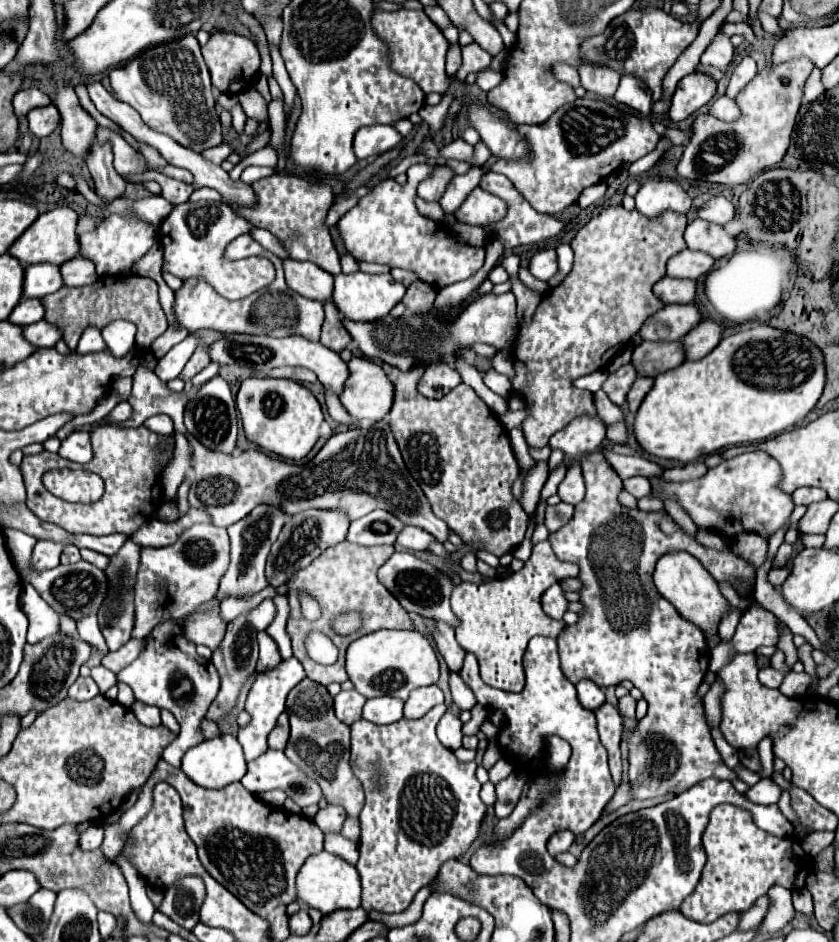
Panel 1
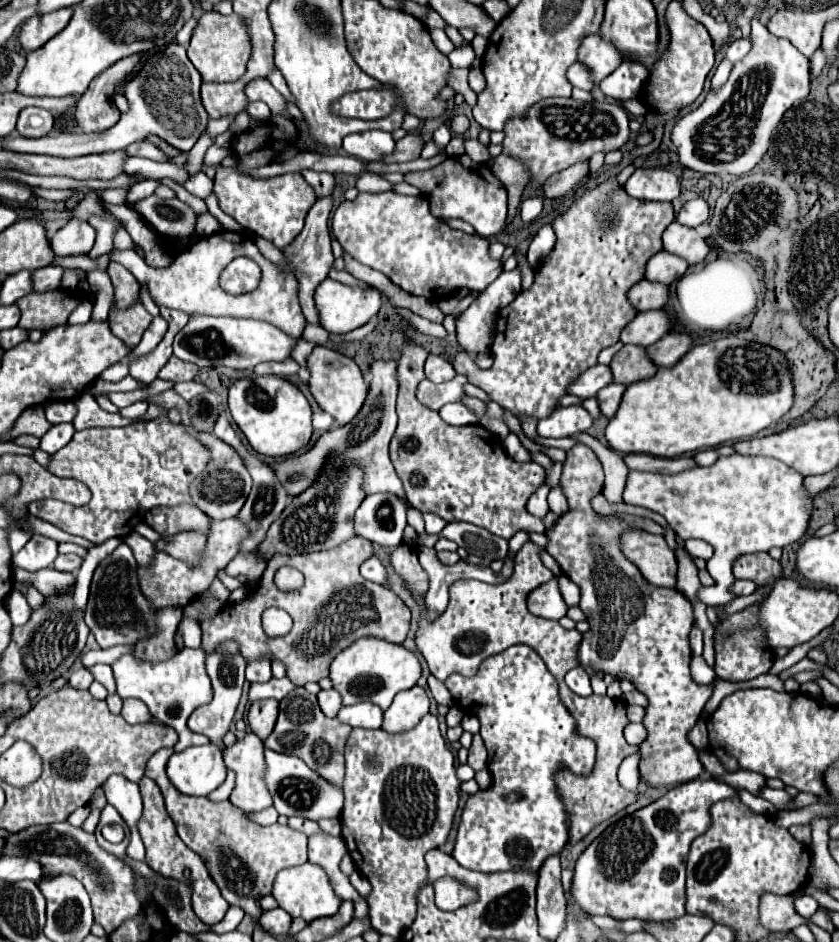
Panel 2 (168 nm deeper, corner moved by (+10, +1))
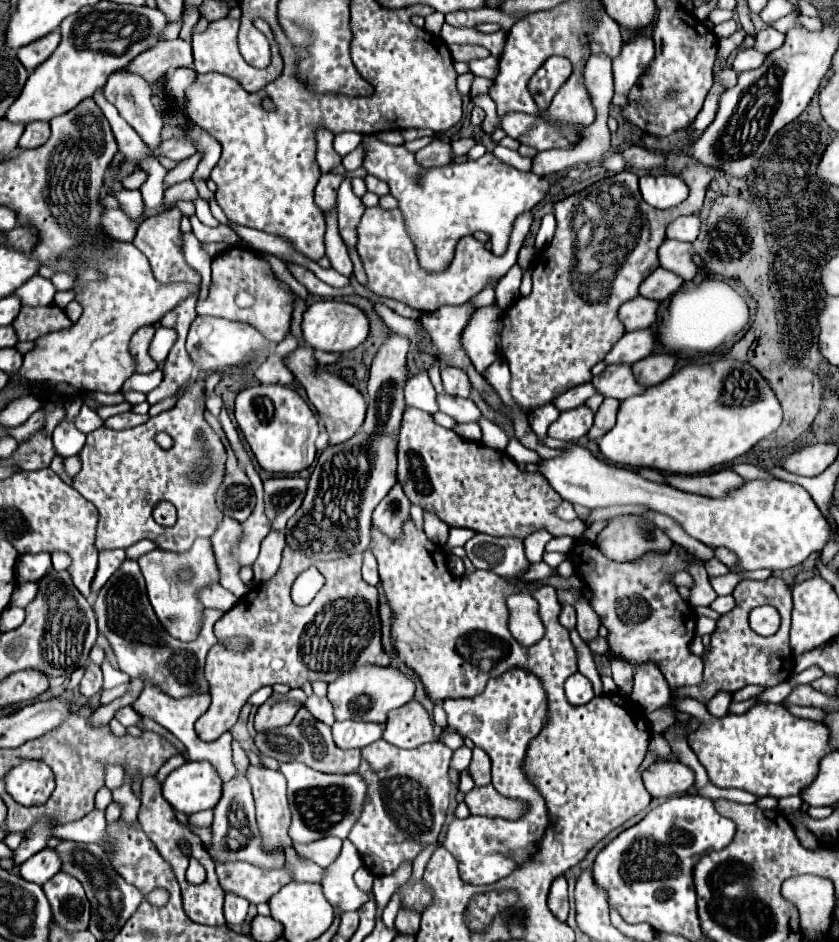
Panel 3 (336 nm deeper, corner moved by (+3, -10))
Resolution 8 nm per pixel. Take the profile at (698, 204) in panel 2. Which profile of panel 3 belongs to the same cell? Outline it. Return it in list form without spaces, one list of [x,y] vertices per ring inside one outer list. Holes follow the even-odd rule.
[[[698,214],[680,216],[680,218],[676,218],[676,220],[668,226],[666,236],[668,236],[668,238],[674,238],[674,240],[682,240],[682,242],[692,242],[692,240],[698,238],[700,226],[702,226],[702,220],[700,220]]]

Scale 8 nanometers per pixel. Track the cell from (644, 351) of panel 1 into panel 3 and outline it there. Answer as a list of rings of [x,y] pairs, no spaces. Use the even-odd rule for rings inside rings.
[[[630,364],[606,366],[606,370],[592,380],[592,384],[596,384],[596,390],[602,396],[616,398],[616,400],[626,400],[626,398],[642,394],[646,390],[646,386],[642,386],[636,380]]]

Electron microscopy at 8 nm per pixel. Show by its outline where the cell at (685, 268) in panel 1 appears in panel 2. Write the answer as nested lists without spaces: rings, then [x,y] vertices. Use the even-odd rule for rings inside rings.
[[[659,251],[647,261],[645,279],[655,281],[655,283],[663,283],[663,285],[671,285],[673,281],[677,281],[685,275],[687,267],[689,265],[685,259],[671,255],[667,251]]]

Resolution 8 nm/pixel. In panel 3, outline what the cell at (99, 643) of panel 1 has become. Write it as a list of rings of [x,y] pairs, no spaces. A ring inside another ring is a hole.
[[[108,550],[108,552],[100,552],[98,558],[98,570],[96,576],[92,580],[92,594],[90,594],[90,602],[92,598],[98,594],[98,590],[104,586],[104,582],[120,568],[120,564],[126,560],[126,552],[124,550]]]

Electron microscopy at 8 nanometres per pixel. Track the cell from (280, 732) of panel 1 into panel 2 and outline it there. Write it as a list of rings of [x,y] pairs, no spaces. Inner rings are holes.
[[[269,699],[269,701],[253,701],[247,713],[247,721],[251,731],[259,737],[265,739],[269,737],[269,733],[275,727],[277,721],[277,713],[279,713],[279,701],[277,699]]]

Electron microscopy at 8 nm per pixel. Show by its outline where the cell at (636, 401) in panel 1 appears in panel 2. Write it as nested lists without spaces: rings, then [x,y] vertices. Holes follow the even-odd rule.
[[[609,383],[605,389],[601,389],[601,393],[597,395],[597,403],[599,403],[599,409],[601,413],[611,419],[615,413],[617,413],[617,407],[621,403],[621,397],[623,397],[623,391],[625,391],[625,385],[619,385],[619,383]]]

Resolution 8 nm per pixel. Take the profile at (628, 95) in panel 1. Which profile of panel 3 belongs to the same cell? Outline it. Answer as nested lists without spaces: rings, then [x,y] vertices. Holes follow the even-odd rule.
[[[644,36],[628,40],[616,60],[612,60],[614,70],[614,92],[628,94],[630,88],[640,80],[654,60],[654,42]]]

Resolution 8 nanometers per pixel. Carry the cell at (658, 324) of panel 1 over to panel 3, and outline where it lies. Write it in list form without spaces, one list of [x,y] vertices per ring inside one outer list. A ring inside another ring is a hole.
[[[650,328],[626,332],[622,336],[622,340],[616,342],[612,352],[608,352],[604,362],[608,362],[608,364],[622,364],[622,362],[634,364],[634,362],[650,356],[654,346],[656,346],[656,334]]]

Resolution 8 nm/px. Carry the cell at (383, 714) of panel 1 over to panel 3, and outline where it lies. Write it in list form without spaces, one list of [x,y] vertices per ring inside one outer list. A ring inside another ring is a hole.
[[[344,720],[332,726],[332,734],[334,734],[334,742],[340,748],[364,748],[380,740],[384,734],[384,728],[386,728],[384,724],[376,724],[376,722]]]

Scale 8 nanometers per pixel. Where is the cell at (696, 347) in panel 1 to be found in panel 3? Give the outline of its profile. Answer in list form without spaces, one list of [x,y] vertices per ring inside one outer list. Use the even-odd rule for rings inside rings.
[[[652,354],[652,356],[636,362],[632,368],[644,386],[656,386],[672,376],[674,366],[676,366],[674,354]]]

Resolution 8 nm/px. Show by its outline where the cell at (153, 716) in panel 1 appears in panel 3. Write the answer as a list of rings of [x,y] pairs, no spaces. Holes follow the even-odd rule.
[[[126,706],[126,708],[120,708],[118,712],[116,712],[116,718],[118,718],[118,722],[122,724],[122,726],[132,726],[132,724],[140,724],[140,720],[142,720],[142,716],[132,708],[132,706]]]

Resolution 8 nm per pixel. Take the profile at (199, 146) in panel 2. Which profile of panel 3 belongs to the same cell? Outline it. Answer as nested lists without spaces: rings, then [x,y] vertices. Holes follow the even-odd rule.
[[[198,196],[198,198],[194,200],[194,206],[196,206],[196,216],[198,216],[198,220],[200,220],[204,226],[210,226],[210,228],[218,228],[218,226],[220,226],[220,222],[212,216],[208,202],[206,202],[202,196]]]

